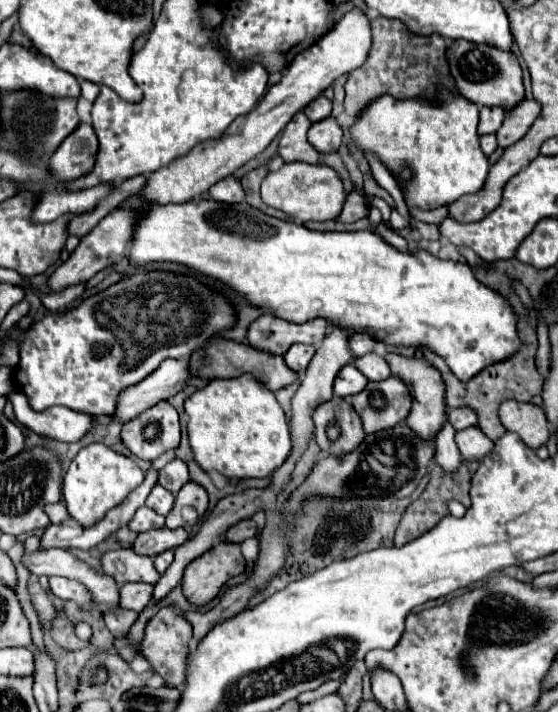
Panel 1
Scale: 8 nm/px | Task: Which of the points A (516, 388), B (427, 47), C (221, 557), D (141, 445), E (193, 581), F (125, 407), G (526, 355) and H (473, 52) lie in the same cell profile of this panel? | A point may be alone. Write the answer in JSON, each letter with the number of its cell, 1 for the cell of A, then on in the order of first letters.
{"A":1,"B":2,"C":3,"D":4,"E":3,"F":5,"G":1,"H":6}

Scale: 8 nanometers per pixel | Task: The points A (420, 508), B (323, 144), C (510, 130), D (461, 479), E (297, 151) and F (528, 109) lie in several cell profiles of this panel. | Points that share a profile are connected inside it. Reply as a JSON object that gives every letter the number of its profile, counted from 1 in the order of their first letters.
{"A":1,"B":2,"C":3,"D":1,"E":4,"F":3}

